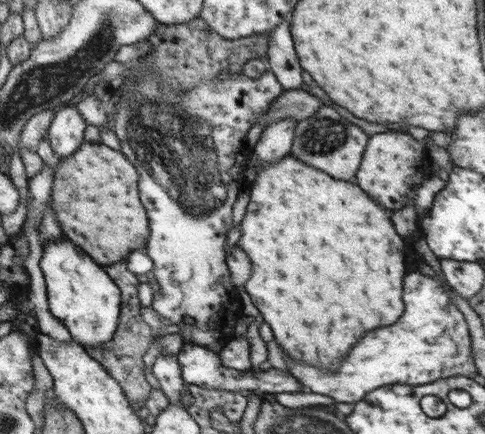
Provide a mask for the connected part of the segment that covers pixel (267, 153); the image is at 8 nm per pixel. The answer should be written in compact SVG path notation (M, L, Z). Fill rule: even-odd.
M286 118L266 126L252 149L265 162L277 162L291 153L297 121Z

